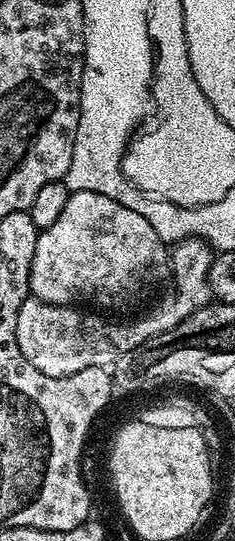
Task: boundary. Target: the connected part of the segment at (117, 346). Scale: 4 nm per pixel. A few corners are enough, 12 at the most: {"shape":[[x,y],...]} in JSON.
{"shape":[[181,240],[175,296],[143,320],[27,296],[20,354],[40,374],[109,369],[211,303],[212,249]]}

